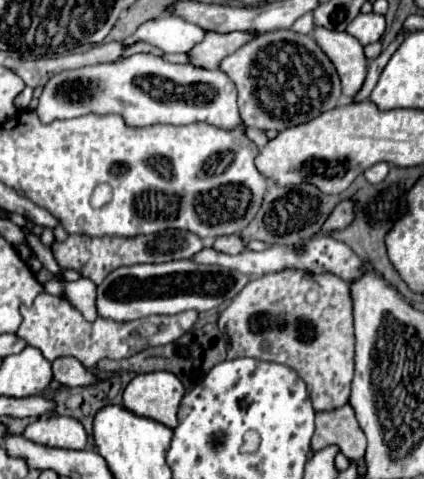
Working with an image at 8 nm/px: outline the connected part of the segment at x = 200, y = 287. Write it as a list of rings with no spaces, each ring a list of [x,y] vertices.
[[[173,260],[165,264],[133,264],[113,270],[97,286],[97,312],[115,322],[137,320],[151,314],[179,314],[185,310],[205,312],[227,300],[233,300],[249,282],[247,274],[223,268],[203,266],[191,260]]]

